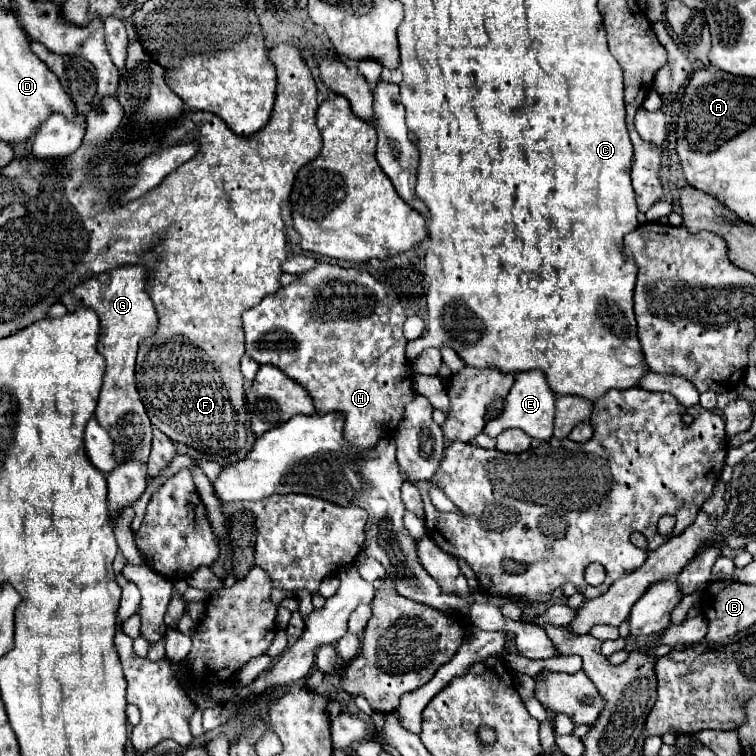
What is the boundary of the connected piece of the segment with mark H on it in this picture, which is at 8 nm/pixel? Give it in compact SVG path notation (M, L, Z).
M320 262L316 268L300 274L300 278L290 286L280 288L280 292L266 296L258 306L246 310L242 320L246 354L260 364L280 368L292 380L302 384L312 396L318 414L332 410L342 412L346 418L344 436L348 442L366 450L372 448L376 440L392 438L396 434L396 424L400 424L406 404L416 398L412 380L408 378L410 366L404 354L406 338L402 336L402 326L406 312L366 270Z

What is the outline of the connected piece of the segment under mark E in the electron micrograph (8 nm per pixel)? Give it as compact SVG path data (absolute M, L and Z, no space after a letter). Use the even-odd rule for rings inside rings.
M536 370L518 372L516 382L504 402L504 412L496 420L490 420L484 428L484 432L488 432L488 436L496 438L506 428L520 428L536 440L548 440L548 438L552 438L554 414L556 414L556 394L548 388L546 376Z

